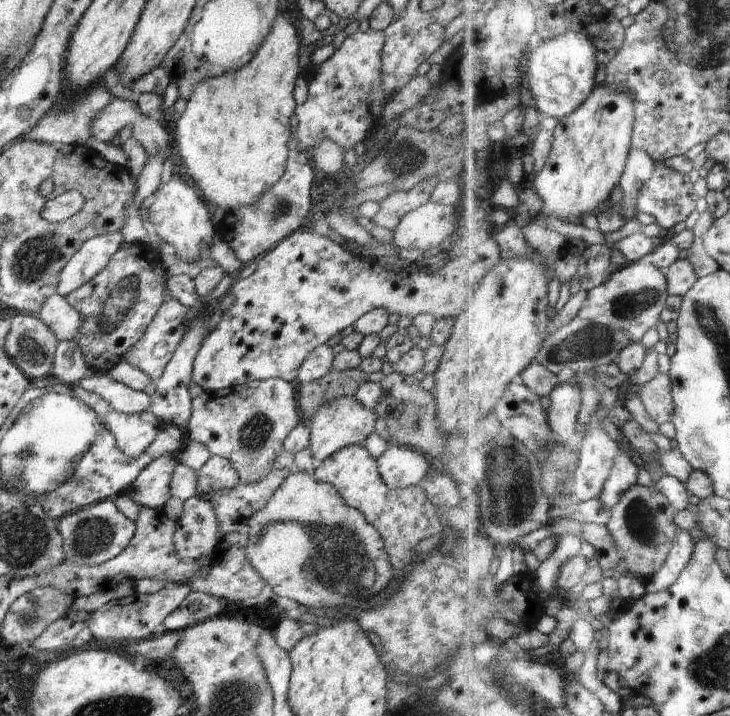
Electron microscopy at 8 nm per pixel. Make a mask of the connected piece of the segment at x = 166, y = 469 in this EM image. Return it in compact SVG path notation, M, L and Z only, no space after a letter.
M176 455L159 456L142 470L126 494L141 507L162 509L171 497L170 481L178 463Z

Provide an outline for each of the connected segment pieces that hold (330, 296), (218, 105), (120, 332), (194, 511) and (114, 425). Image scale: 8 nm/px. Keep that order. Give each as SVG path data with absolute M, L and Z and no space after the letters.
M481 227L454 245L449 261L439 271L431 273L415 266L403 272L388 270L378 265L378 260L353 256L348 248L330 237L310 230L293 232L255 260L258 268L248 278L235 277L229 291L236 296L235 304L223 312L220 323L203 340L193 360L192 380L204 391L219 391L253 380L282 379L294 382L309 352L326 345L332 336L353 326L372 309L385 308L390 314L413 318L418 314L432 314L436 319L456 318L470 296L476 300L480 283L500 264L502 258L500 245Z
M286 13L278 14L274 19L271 31L264 39L262 46L258 49L255 57L241 69L237 71L230 71L217 77L206 79L199 83L193 90L191 97L187 100L186 110L176 122L176 144L177 150L180 154L182 162L187 170L188 176L194 180L194 184L202 198L206 200L209 207L214 211L221 211L227 215L232 215L237 211L238 206L250 205L255 203L271 186L274 186L280 177L285 173L285 166L287 165L287 156L289 155L289 140L291 137L289 122L290 117L295 112L297 102L294 98L294 91L296 88L296 77L303 72L298 66L298 51L302 48L300 42L300 34L297 28L289 21Z
M122 244L102 272L65 296L66 302L83 318L76 339L91 369L108 372L142 338L163 303L165 281L158 250L145 245Z
M199 494L183 501L183 513L173 534L180 560L196 560L212 554L220 540L221 526L208 497Z
M114 410L102 417L110 432L115 436L119 450L135 459L154 442L161 421L150 412L125 415Z

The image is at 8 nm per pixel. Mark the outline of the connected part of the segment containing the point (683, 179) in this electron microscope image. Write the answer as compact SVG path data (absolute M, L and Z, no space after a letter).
M660 164L637 199L637 207L639 211L654 215L666 230L672 230L698 210L698 198L689 175Z

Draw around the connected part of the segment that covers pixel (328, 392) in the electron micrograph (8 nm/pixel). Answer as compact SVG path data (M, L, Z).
M332 368L324 378L310 384L300 384L297 404L300 404L300 410L306 418L312 418L318 410L316 406L342 397L354 397L360 385L368 381L368 375L361 368L345 371Z

